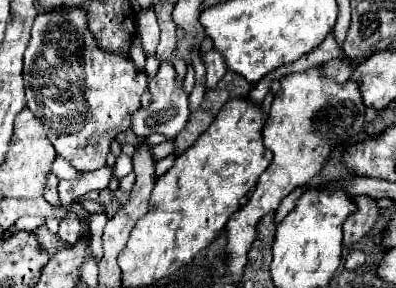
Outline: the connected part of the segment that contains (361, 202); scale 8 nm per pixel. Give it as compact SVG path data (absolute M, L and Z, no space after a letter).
M357 195L357 197L353 197L353 203L357 205L357 211L351 213L343 223L343 245L345 247L355 245L365 235L369 235L369 231L373 229L375 221L379 217L379 207L373 197Z

